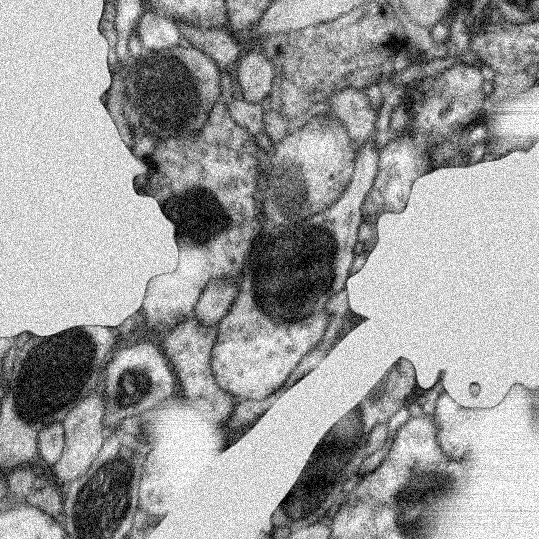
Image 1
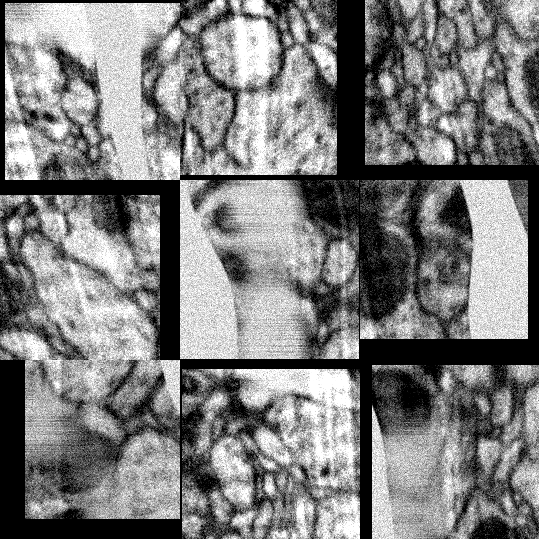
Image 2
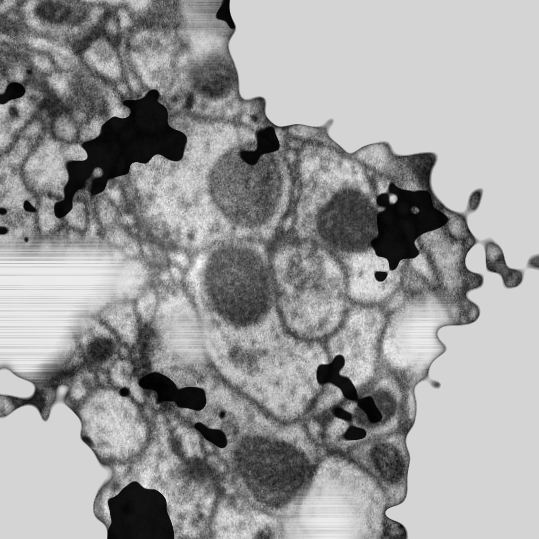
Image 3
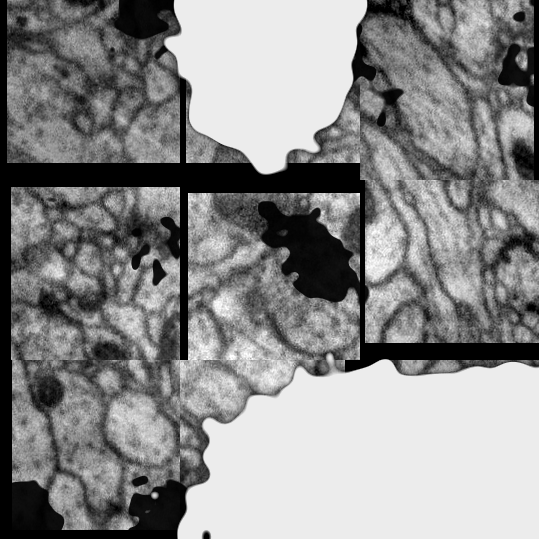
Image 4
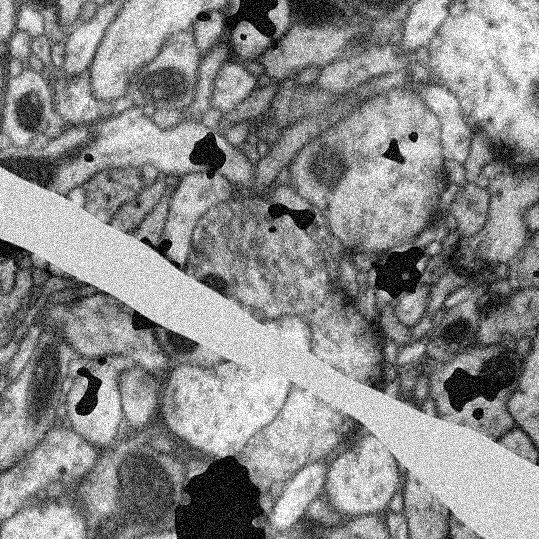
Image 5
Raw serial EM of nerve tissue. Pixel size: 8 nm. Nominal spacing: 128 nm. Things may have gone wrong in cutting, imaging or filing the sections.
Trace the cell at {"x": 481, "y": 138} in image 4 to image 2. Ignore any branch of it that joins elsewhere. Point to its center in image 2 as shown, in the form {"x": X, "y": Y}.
{"x": 538, "y": 401}

